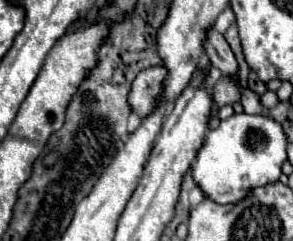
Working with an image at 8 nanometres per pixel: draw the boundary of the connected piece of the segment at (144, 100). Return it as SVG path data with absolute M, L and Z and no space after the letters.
M153 66L137 74L137 78L131 84L129 104L139 116L149 116L157 108L157 100L163 92L165 78L167 78L165 66Z

